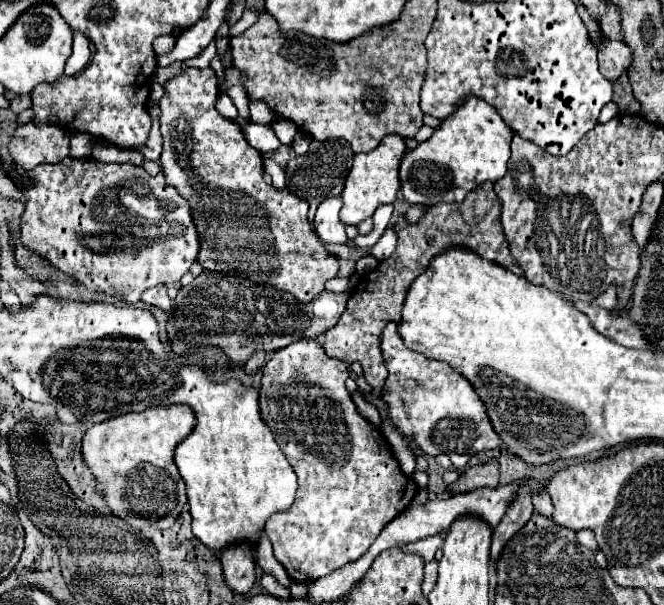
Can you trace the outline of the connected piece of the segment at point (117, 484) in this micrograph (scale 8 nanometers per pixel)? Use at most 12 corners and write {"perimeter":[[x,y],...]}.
{"perimeter":[[187,404],[85,432],[85,464],[115,516],[169,528],[187,504],[173,452]]}

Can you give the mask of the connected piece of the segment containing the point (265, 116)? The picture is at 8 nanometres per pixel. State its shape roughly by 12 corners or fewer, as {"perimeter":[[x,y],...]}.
{"perimeter":[[262,100],[249,104],[256,124],[270,124],[274,112]]}

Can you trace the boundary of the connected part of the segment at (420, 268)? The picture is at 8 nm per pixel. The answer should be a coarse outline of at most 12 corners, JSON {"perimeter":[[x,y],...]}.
{"perimeter":[[493,182],[437,204],[399,234],[395,254],[359,280],[323,342],[387,378],[381,332],[433,256],[465,246],[525,272],[501,228]]}

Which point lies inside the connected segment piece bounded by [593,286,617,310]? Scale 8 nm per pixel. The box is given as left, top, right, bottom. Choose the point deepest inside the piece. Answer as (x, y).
(608, 300)

